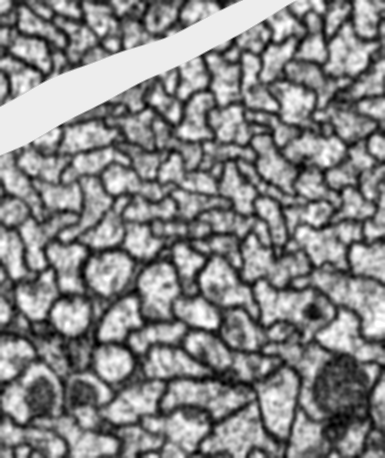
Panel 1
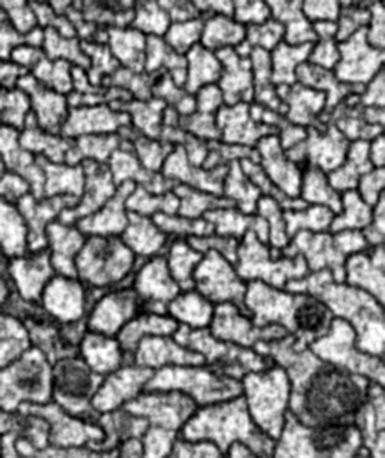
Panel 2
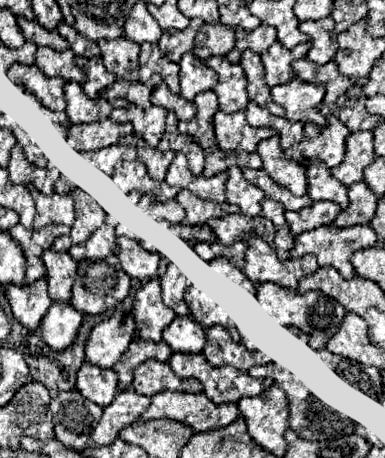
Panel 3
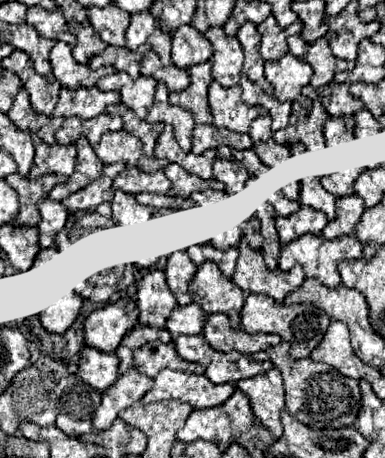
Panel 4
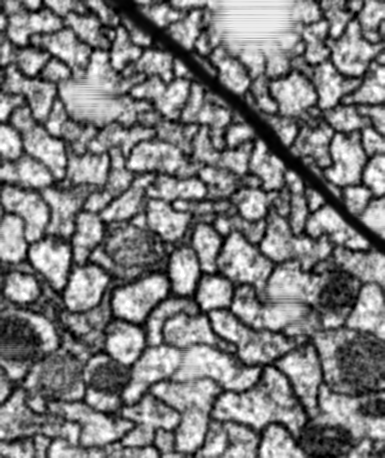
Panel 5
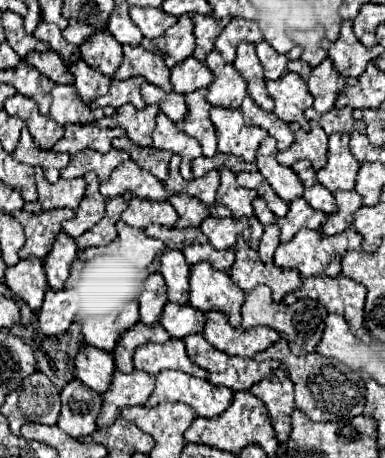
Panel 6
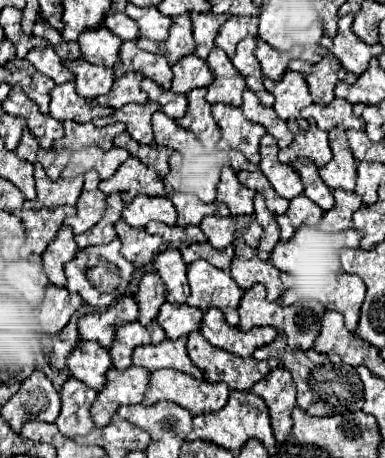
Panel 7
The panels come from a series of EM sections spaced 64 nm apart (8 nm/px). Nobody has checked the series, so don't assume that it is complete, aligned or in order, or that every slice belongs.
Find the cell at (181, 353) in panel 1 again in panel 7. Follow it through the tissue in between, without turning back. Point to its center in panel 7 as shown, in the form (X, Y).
(172, 354)

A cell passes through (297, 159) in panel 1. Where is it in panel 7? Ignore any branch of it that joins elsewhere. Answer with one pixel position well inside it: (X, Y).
(313, 143)

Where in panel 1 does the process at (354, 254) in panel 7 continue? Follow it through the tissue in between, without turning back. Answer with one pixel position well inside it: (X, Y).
(384, 261)

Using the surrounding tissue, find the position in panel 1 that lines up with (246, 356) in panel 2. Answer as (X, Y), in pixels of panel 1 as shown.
(254, 359)

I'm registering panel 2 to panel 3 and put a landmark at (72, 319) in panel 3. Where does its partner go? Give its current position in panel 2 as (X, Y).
(73, 288)

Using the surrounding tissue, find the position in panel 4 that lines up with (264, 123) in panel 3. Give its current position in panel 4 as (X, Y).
(256, 104)

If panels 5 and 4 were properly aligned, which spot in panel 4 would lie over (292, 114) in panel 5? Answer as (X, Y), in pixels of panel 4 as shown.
(286, 92)

